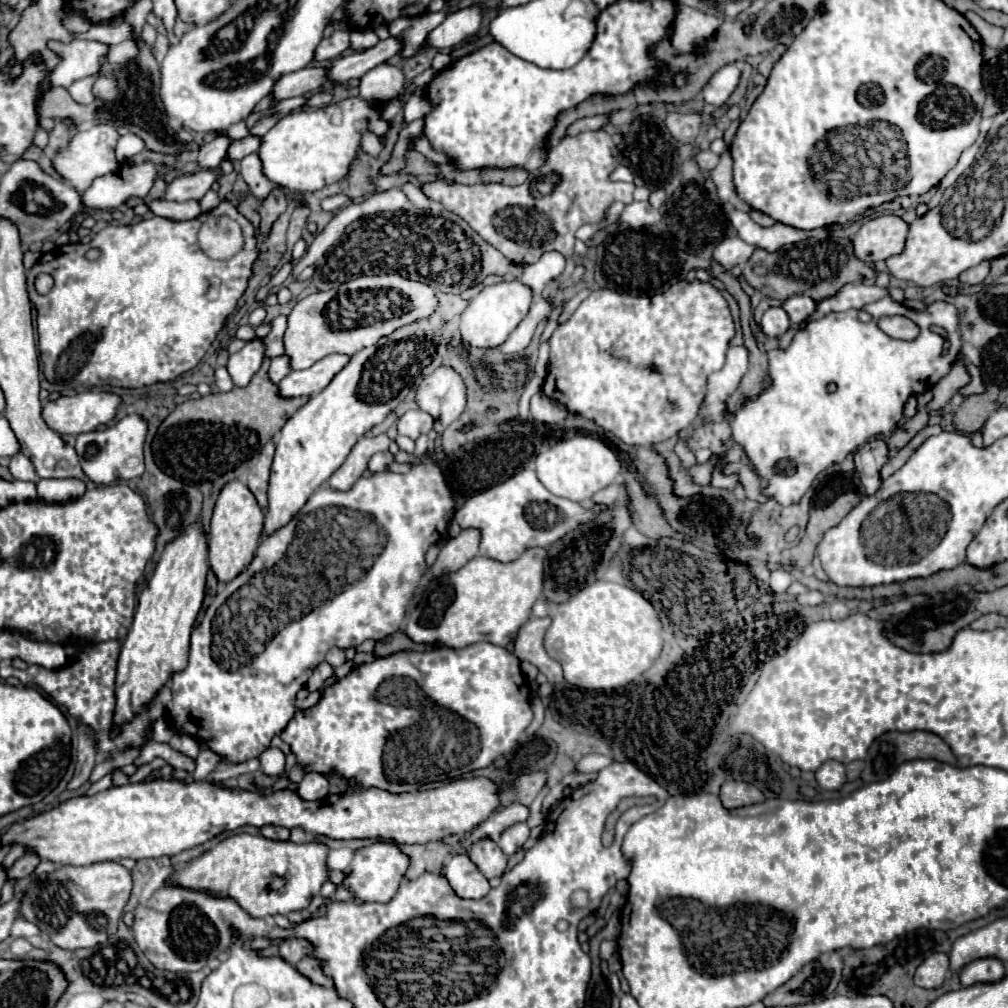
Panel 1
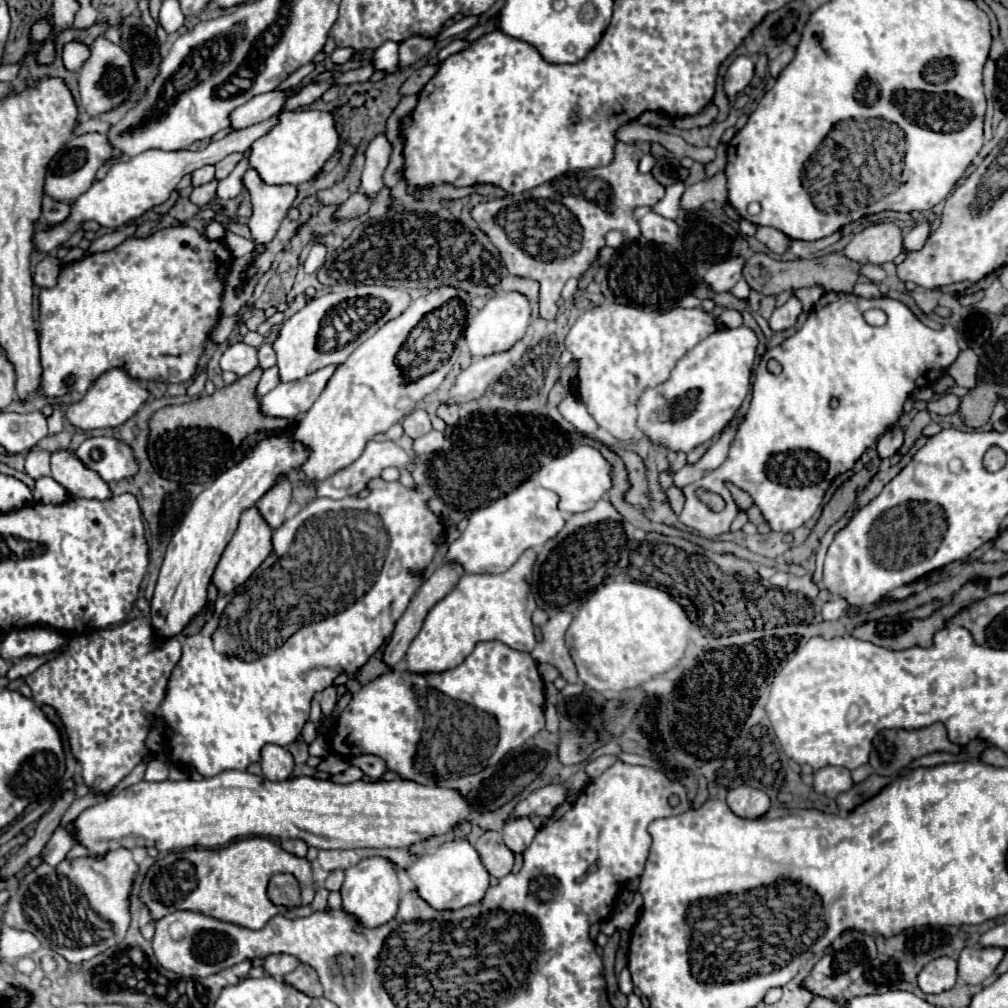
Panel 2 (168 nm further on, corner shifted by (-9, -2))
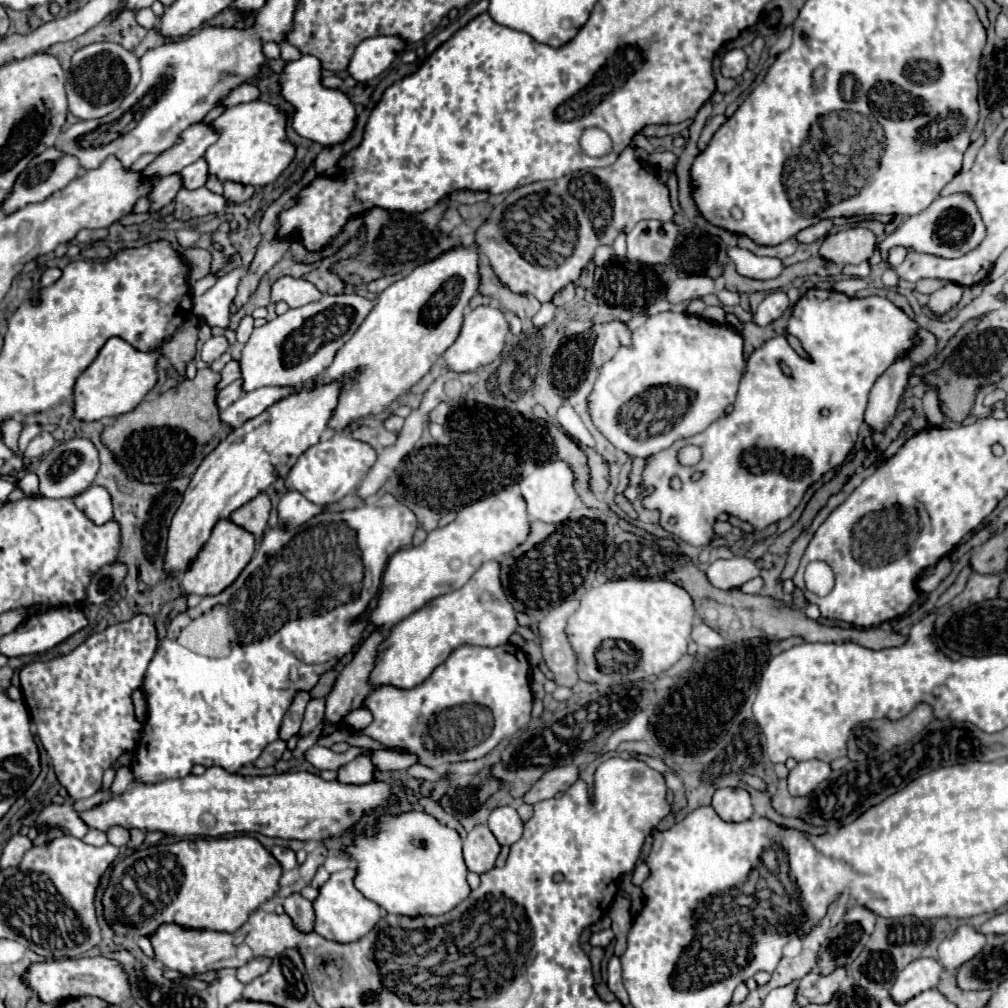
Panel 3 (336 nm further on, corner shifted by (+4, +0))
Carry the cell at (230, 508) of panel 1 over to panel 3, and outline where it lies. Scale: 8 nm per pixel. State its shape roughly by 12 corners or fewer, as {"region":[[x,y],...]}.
{"region":[[220,519],[182,573],[190,595],[218,595],[256,549],[254,535]]}

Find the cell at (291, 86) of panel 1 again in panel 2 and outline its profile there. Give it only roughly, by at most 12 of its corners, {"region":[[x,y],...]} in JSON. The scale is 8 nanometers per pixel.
{"region":[[285,89],[253,97],[231,113],[243,129],[269,119],[285,105]]}

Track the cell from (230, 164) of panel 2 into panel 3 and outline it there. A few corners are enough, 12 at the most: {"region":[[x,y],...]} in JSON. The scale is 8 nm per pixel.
{"region":[[204,159],[180,171],[184,189],[206,185],[208,165]]}

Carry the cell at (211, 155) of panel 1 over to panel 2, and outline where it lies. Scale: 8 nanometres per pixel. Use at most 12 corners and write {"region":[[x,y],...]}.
{"region":[[213,165],[193,171],[193,185],[213,181]]}

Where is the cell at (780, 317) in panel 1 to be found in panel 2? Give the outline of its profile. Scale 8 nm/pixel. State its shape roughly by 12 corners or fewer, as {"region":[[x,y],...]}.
{"region":[[791,297],[777,307],[769,327],[779,333],[797,323],[801,303]]}

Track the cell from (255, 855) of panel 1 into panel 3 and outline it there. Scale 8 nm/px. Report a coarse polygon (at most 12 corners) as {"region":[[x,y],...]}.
{"region":[[250,835],[120,859],[102,915],[232,933],[278,891]]}

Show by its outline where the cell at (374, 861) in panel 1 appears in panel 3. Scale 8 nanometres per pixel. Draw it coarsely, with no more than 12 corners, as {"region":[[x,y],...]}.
{"region":[[354,869],[320,887],[314,931],[352,943],[368,935],[380,907],[354,887]]}

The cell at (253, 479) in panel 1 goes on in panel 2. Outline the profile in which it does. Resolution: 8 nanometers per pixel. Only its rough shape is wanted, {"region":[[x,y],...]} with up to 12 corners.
{"region":[[281,477],[257,509],[277,529],[291,501],[291,481]]}

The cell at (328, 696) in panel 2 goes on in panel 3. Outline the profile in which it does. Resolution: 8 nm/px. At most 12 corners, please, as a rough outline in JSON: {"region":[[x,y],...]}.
{"region":[[324,699],[306,707],[298,735],[306,737],[324,717]]}

